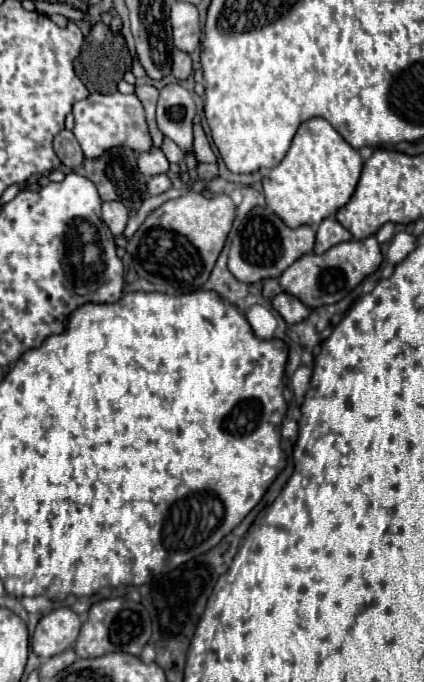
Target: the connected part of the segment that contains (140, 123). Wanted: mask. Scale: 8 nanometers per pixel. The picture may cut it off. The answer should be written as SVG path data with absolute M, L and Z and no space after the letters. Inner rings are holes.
M90 94L84 100L78 100L74 104L74 136L82 146L82 152L86 158L98 158L104 154L104 150L112 146L128 146L136 152L144 152L152 146L148 124L144 118L144 106L136 98L136 94Z

